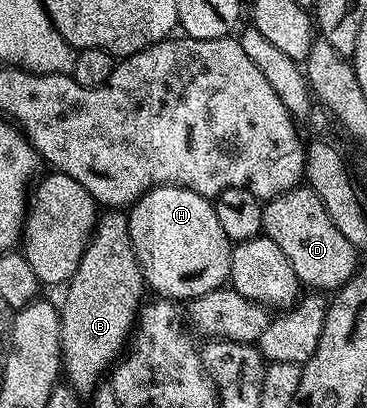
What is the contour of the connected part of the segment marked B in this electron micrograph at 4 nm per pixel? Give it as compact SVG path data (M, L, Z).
M110 208L99 213L94 223L93 237L87 244L84 256L65 290L66 299L60 302L60 317L58 319L60 340L62 341L60 370L65 381L73 386L75 391L90 392L98 382L103 381L104 375L113 367L119 355L123 353L136 325L140 303L143 301L142 269L138 267L134 250L130 246L128 217L121 209Z

